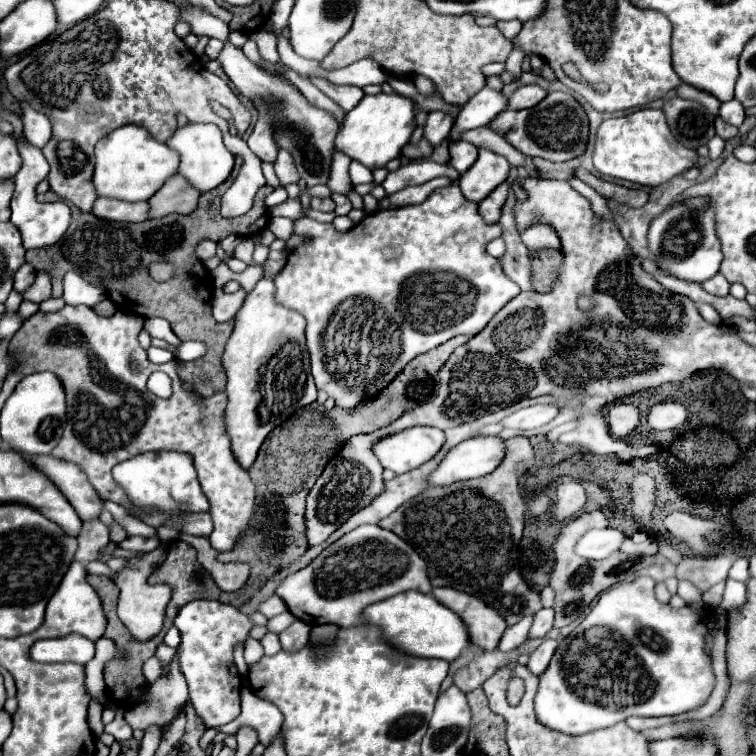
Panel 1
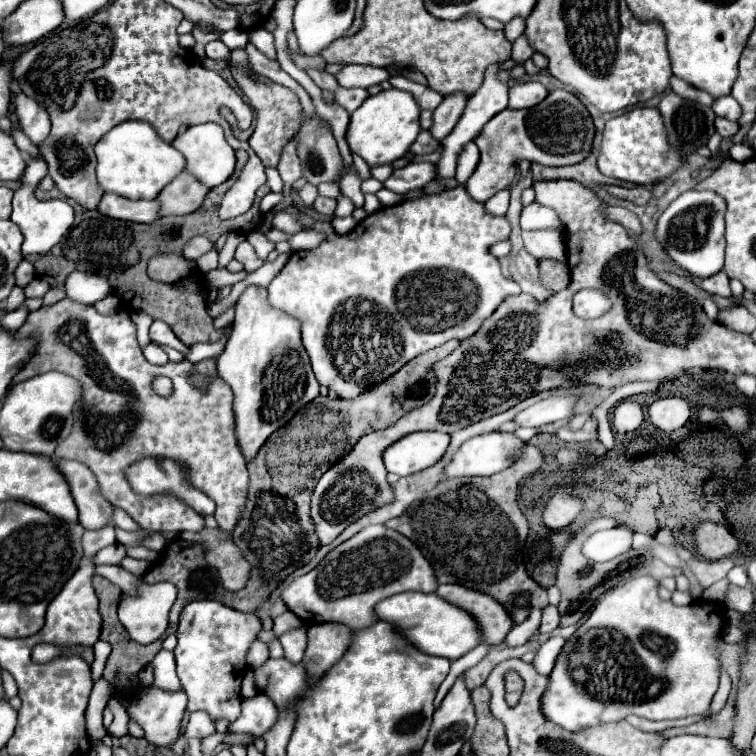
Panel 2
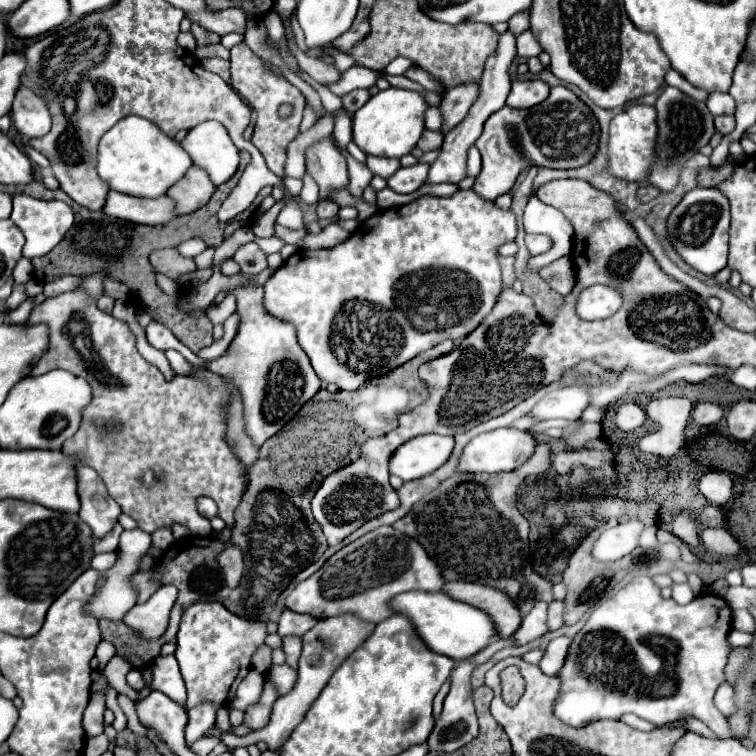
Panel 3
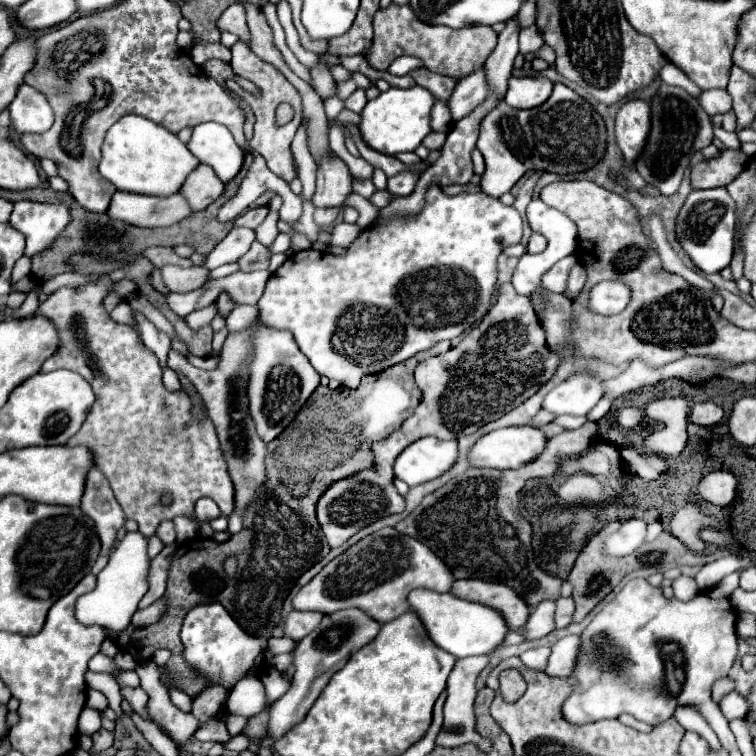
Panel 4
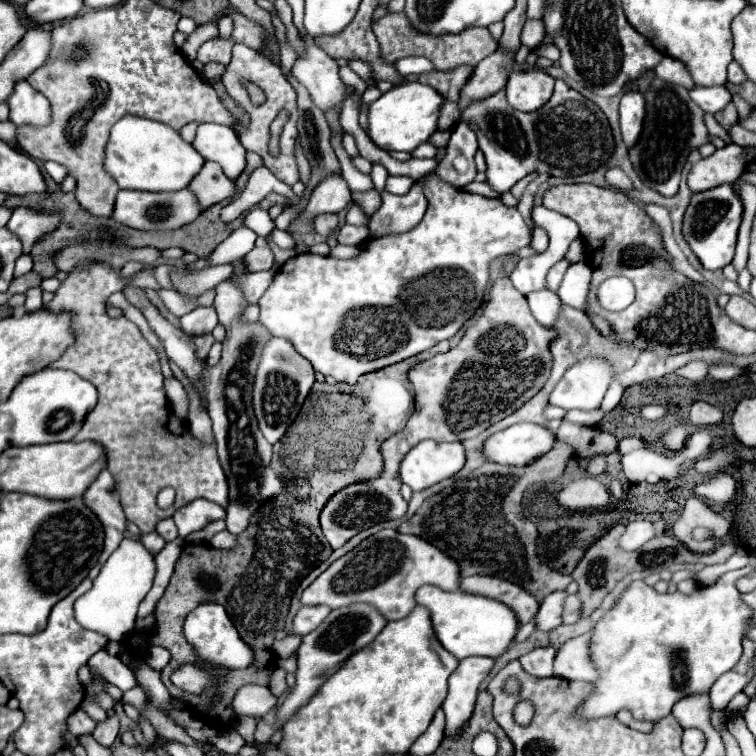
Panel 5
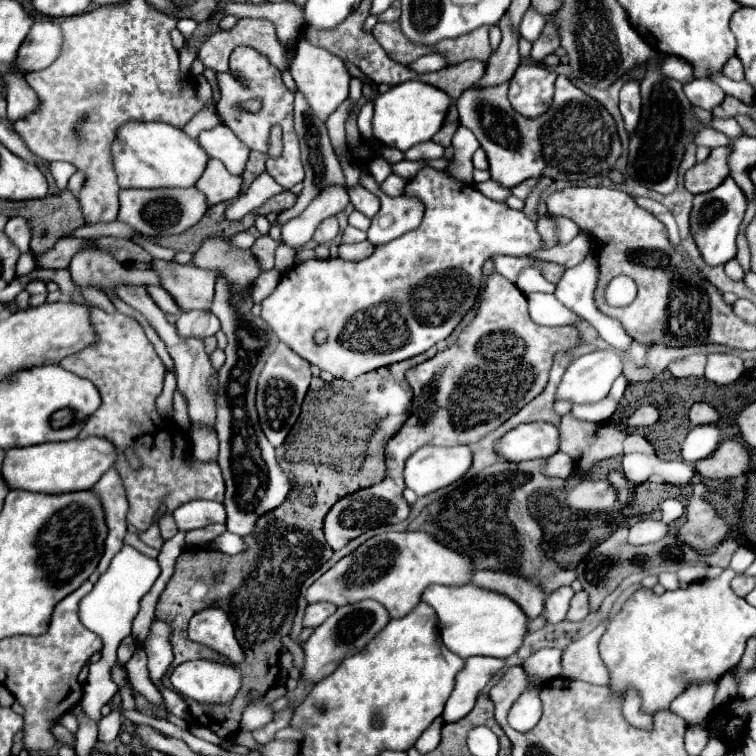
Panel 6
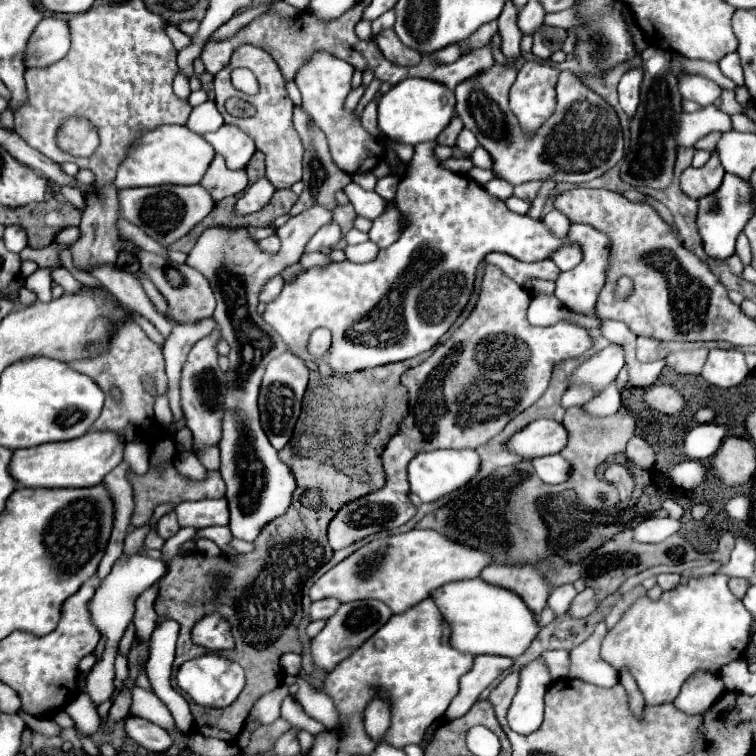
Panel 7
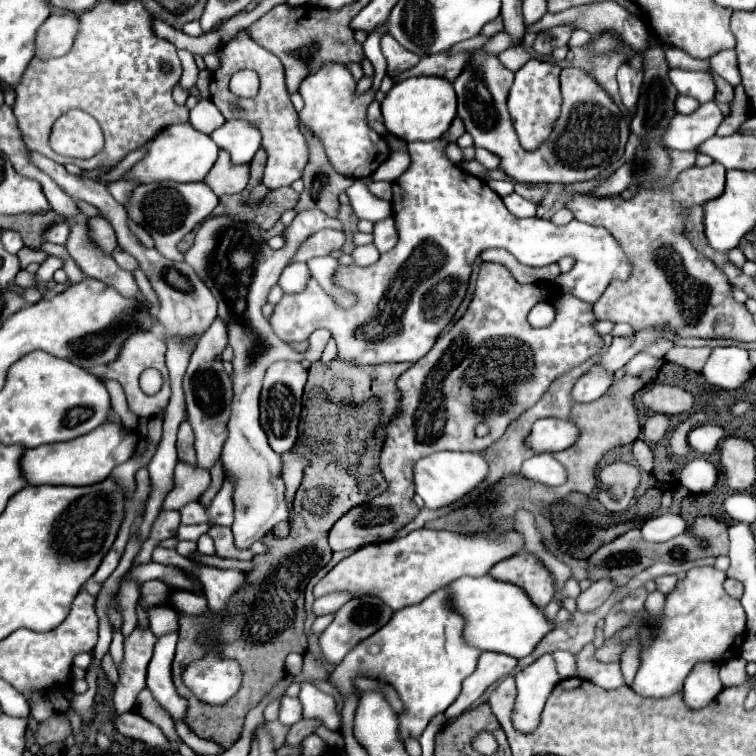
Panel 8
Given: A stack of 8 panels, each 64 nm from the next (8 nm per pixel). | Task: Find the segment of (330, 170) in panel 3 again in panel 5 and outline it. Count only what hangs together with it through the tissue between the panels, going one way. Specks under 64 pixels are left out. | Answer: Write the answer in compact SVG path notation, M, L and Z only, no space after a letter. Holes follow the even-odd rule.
M328 176L328 180L322 180L316 186L316 192L312 192L310 202L304 210L304 214L300 216L300 220L294 220L288 226L288 234L298 234L304 236L312 230L312 222L316 216L326 214L326 212L340 212L342 208L346 208L352 202L350 198L350 188L344 182L342 176Z

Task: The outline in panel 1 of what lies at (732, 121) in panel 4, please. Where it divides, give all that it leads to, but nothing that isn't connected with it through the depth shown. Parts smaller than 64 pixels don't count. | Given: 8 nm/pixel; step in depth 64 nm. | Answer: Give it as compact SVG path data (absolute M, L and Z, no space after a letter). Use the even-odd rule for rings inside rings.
M718 116L718 118L716 118L716 134L718 134L720 138L724 138L724 140L730 140L730 138L734 138L734 136L738 134L738 128L732 126L732 124L728 124L728 122L724 122L724 120Z

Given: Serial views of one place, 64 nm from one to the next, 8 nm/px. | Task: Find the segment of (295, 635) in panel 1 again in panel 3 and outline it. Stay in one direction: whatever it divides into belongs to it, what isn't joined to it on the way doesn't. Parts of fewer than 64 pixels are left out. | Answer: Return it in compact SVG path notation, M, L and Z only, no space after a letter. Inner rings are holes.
M286 636L284 638L284 652L286 652L286 664L290 666L290 668L296 668L296 660L298 660L298 656L300 656L300 652L302 652L302 638L298 638L298 636Z

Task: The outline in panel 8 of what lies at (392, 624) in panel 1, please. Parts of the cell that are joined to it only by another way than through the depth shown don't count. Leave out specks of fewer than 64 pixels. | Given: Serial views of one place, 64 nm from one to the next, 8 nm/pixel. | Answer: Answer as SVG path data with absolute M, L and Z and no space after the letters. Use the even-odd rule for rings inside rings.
M488 574L478 578L464 576L456 580L456 584L450 584L450 596L454 608L464 614L464 638L468 640L468 644L480 650L504 652L514 658L526 658L534 652L540 640L556 626L544 616L544 612L528 598L528 594L520 586L496 580Z

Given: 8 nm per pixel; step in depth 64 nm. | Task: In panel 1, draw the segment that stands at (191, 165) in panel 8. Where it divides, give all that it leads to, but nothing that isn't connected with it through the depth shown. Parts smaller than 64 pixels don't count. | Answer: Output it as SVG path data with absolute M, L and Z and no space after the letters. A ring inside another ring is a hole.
M136 124L120 126L96 144L94 186L98 196L112 196L128 202L150 200L162 188L162 184L176 174L178 164L178 152L154 140L146 128Z

